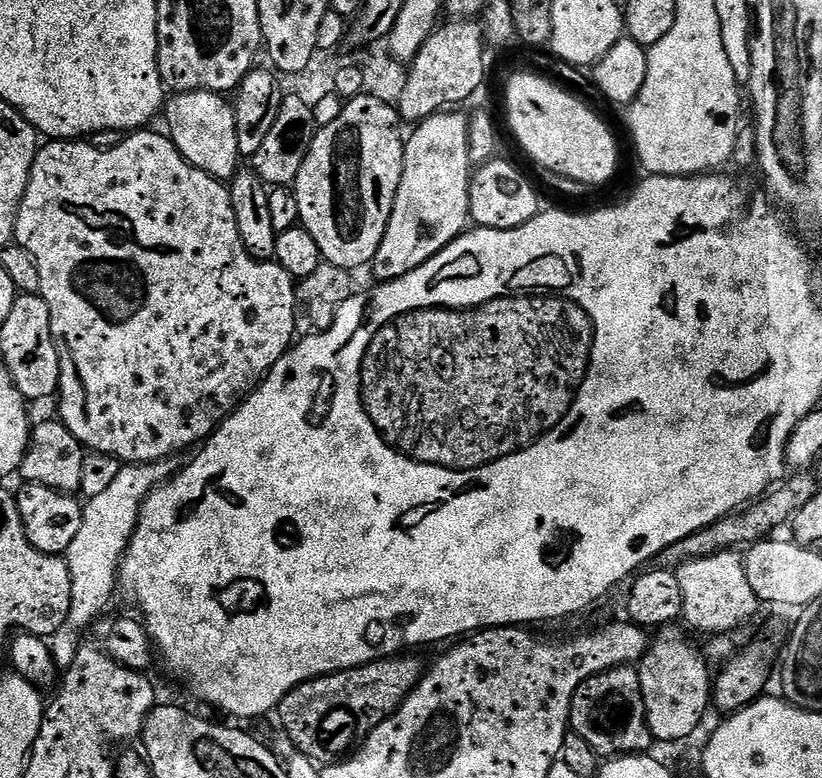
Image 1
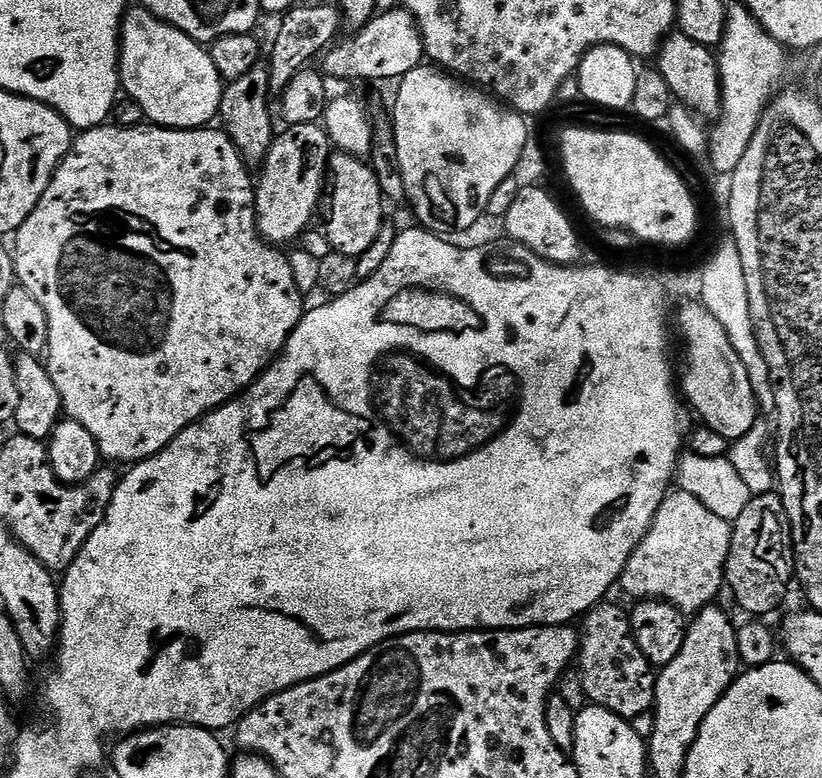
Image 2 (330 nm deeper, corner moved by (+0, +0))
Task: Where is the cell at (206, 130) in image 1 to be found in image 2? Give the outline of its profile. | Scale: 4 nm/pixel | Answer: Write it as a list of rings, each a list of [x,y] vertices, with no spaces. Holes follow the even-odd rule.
[[[132,6],[124,13],[124,21],[120,24],[120,86],[148,115],[145,117],[151,123],[162,128],[207,128],[219,117],[226,84],[220,79],[211,51],[205,45],[192,40],[165,20],[159,20],[147,8]]]

